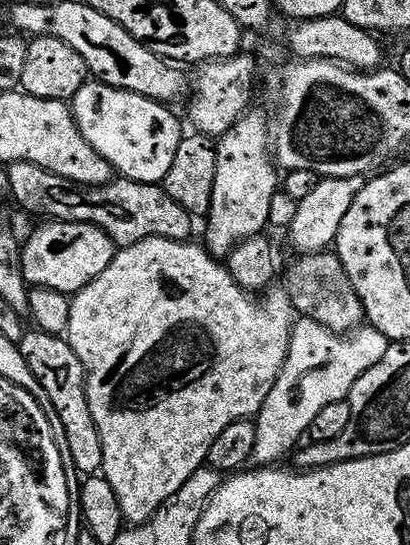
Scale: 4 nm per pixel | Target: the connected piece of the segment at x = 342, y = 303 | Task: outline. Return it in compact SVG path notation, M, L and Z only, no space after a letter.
M314 255L302 259L299 265L290 269L290 285L288 284L290 300L302 317L311 317L313 321L328 326L335 331L353 331L363 324L364 314L358 296L346 275L342 271L342 263L334 255Z

